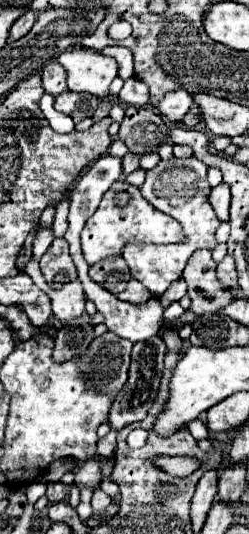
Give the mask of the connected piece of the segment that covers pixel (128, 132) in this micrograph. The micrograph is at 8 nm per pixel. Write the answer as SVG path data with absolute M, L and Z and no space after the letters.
M130 105L120 123L118 139L122 139L132 153L144 155L168 141L168 125L162 115L154 113L154 109Z

